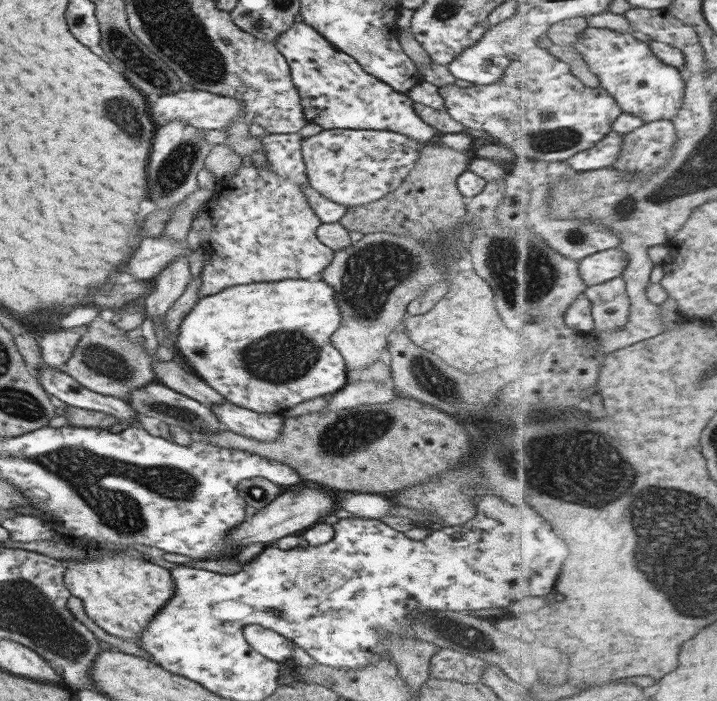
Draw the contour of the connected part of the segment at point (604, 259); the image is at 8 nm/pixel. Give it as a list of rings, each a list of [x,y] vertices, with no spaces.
[[[621,247],[606,249],[582,259],[581,275],[589,286],[622,277],[630,264],[630,255]]]

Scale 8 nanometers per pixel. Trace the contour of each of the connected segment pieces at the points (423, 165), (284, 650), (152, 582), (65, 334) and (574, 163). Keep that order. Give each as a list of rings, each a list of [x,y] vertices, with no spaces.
[[[426,144],[421,150],[420,157],[416,159],[417,164],[405,181],[396,189],[393,190],[394,203],[389,203],[383,197],[378,201],[370,202],[364,206],[347,207],[344,216],[339,220],[339,223],[344,226],[349,232],[357,231],[364,235],[375,232],[389,232],[395,235],[412,236],[414,240],[430,242],[435,241],[440,234],[446,236],[451,233],[463,220],[468,208],[464,205],[464,195],[458,190],[457,178],[465,171],[468,171],[470,155],[464,154],[463,151],[448,147],[447,145]]]
[[[248,625],[243,628],[246,642],[262,656],[274,662],[283,662],[293,658],[295,644],[275,630],[260,625]]]
[[[123,552],[118,555],[102,555],[98,558],[64,561],[65,583],[72,596],[82,600],[88,618],[91,618],[104,632],[116,638],[138,643],[150,621],[172,600],[175,582],[171,570],[144,559],[128,557]]]
[[[49,331],[39,335],[42,360],[53,369],[64,371],[65,362],[70,358],[75,346],[81,339],[75,331]]]
[[[613,131],[600,141],[594,148],[582,151],[577,156],[569,158],[568,165],[574,171],[586,173],[594,170],[613,168],[620,162],[623,151],[625,134]]]

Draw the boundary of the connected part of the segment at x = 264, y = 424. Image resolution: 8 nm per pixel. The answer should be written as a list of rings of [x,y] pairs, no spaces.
[[[232,403],[213,404],[210,407],[218,417],[218,420],[223,422],[232,432],[237,432],[259,441],[273,441],[276,437],[279,437],[283,427],[284,418],[281,416],[281,413],[260,414],[259,412],[248,410]]]

